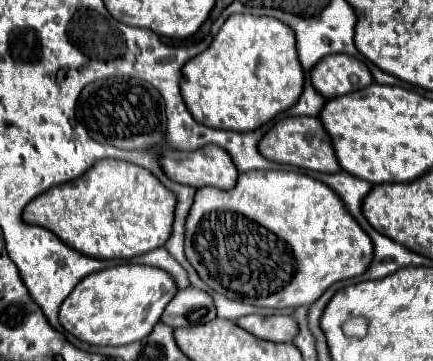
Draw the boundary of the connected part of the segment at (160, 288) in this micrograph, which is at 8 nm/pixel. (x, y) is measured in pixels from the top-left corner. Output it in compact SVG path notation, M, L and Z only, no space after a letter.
M117 265L87 275L63 301L61 325L91 345L127 345L145 339L159 323L165 307L177 293L171 273L149 265Z

